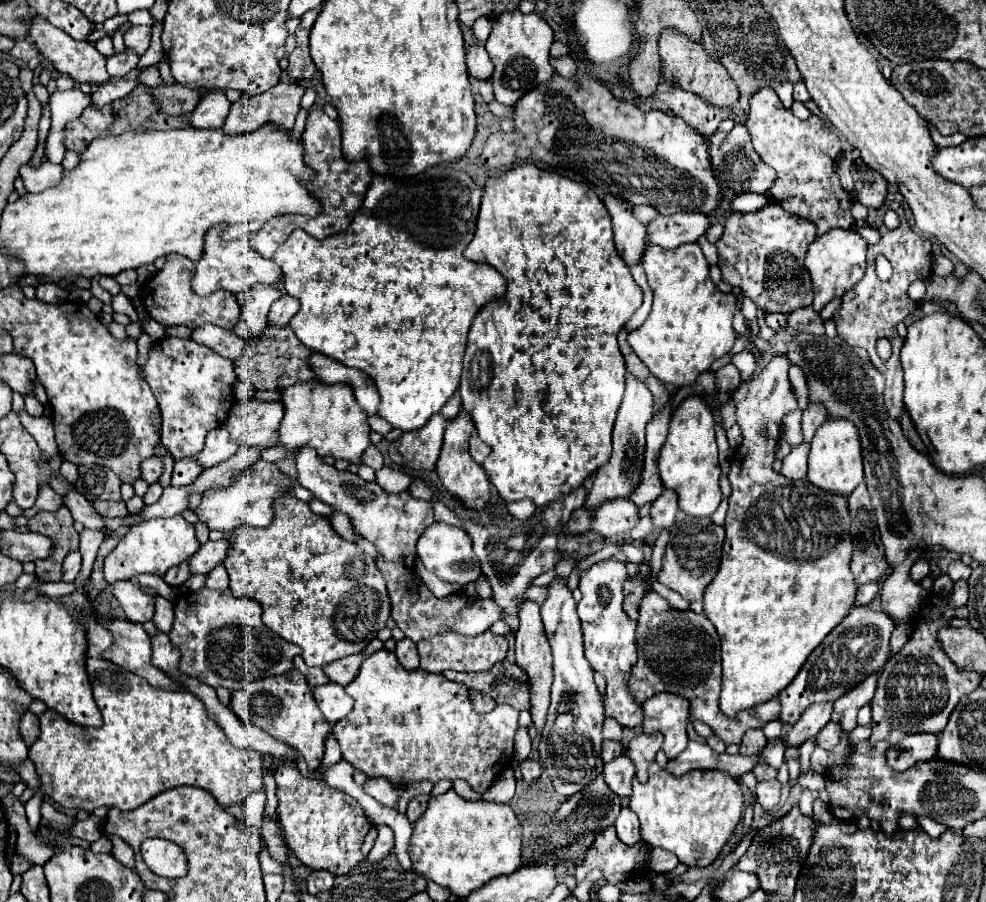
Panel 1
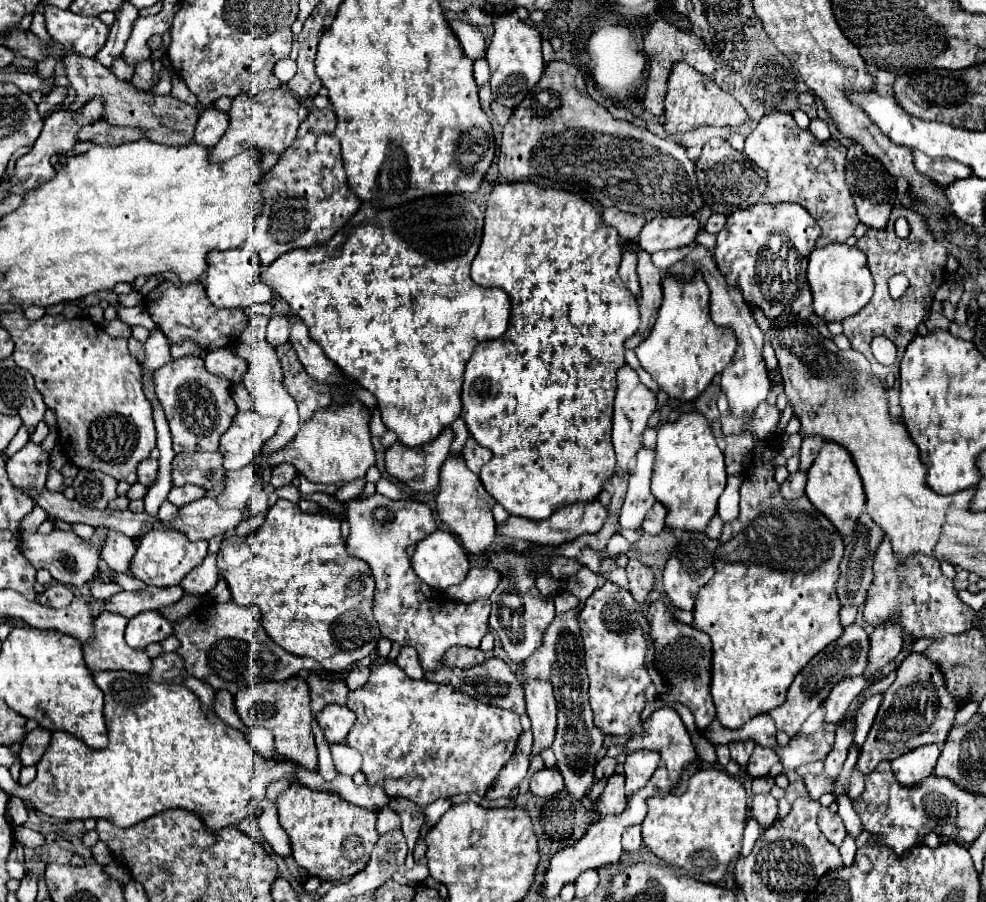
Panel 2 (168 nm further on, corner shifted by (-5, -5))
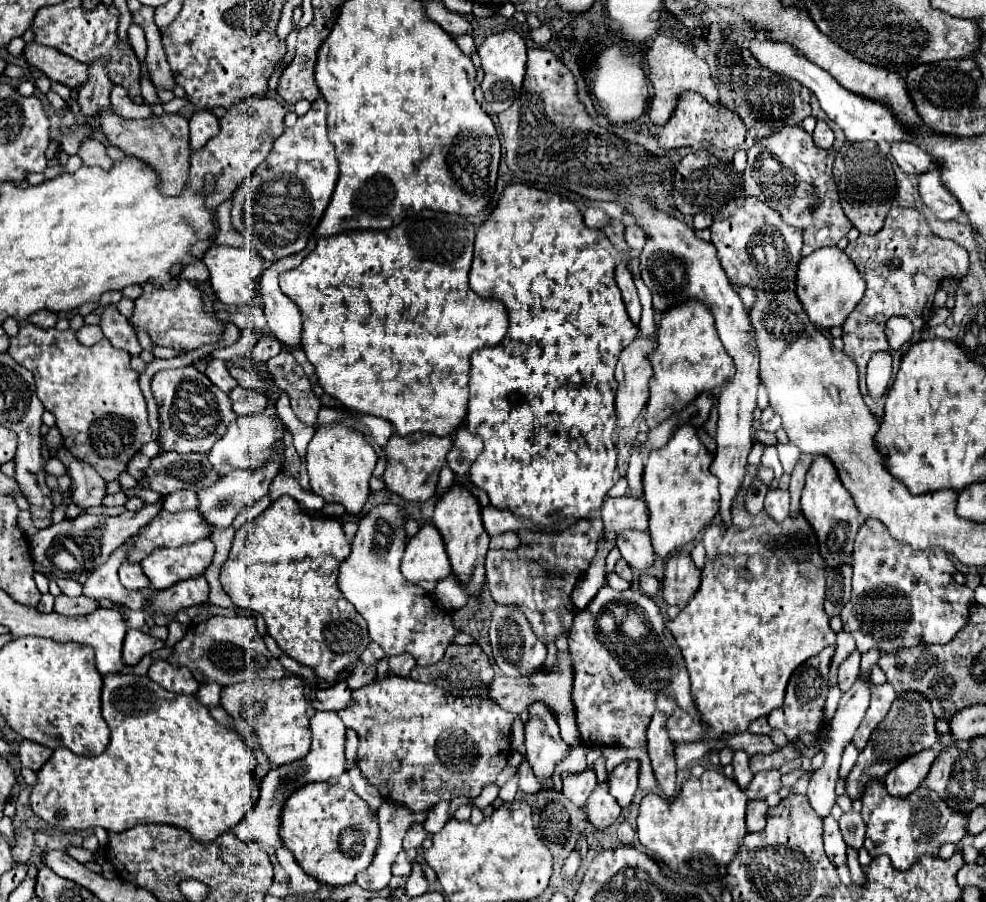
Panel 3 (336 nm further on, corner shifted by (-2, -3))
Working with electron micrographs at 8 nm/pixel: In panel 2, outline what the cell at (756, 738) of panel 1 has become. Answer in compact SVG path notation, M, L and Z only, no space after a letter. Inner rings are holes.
M755 746L755 752L753 752L751 760L749 760L749 768L747 768L747 772L749 772L749 776L759 778L759 776L769 774L771 766L777 764L777 762L779 762L779 760L777 760L777 756L773 756L773 750L771 750L771 748Z

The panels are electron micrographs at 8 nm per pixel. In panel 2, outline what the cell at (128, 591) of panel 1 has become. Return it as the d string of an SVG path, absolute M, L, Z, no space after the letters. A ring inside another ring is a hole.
M143 612L129 620L125 640L131 648L147 648L153 642L163 642L173 634L173 626L159 612Z

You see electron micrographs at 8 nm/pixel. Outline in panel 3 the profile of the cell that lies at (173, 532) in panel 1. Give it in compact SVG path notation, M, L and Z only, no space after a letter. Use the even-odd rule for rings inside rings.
M210 538L178 548L152 550L142 562L144 574L150 578L152 588L166 590L168 586L204 574L214 556L214 544Z

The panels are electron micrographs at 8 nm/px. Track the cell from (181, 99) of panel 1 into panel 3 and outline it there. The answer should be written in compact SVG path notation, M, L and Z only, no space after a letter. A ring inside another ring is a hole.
M106 108L102 110L102 114L98 114L98 120L110 144L118 146L124 154L136 156L142 162L150 164L154 170L158 170L164 194L172 196L184 188L190 166L190 142L188 142L188 120L182 114L162 114L150 116L146 120L126 120L118 116L112 108Z

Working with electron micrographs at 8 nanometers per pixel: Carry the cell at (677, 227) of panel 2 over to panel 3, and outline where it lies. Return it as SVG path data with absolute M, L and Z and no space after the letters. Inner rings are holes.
M636 224L626 228L624 238L626 238L626 242L628 242L630 248L638 248L638 250L642 250L642 246L646 244L646 232L642 230L642 226L636 226Z

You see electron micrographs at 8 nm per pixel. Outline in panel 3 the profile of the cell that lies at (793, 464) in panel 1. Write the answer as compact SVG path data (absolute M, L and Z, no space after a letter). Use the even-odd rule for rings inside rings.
M776 488L770 490L766 494L766 502L764 502L764 510L776 520L782 522L782 518L786 518L790 514L790 492Z

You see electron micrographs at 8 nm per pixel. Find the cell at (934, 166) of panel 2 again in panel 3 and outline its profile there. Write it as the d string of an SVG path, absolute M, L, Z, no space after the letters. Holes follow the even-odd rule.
M894 142L892 144L892 156L896 164L908 172L908 174L924 174L926 172L926 150L922 150L918 144L908 144L906 142Z

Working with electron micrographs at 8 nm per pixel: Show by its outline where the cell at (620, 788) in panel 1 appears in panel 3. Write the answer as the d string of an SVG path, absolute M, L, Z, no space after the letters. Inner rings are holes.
M600 782L586 800L588 820L596 826L596 830L604 830L618 820L620 812L622 808L618 806L618 802L614 802L610 790L606 790L606 782Z

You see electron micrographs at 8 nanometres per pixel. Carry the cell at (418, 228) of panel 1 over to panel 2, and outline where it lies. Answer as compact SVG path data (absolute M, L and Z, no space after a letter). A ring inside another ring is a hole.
M445 196L445 198L433 198L437 208L433 206L433 208L423 212L421 210L423 202L425 200L409 202L405 206L405 210L387 210L387 212L381 212L381 214L375 208L371 208L369 204L361 204L359 226L345 226L327 244L287 252L285 256L279 256L271 266L267 266L261 274L261 280L265 284L269 284L269 288L275 294L279 294L291 306L293 314L299 314L299 318L309 328L311 338L323 348L325 356L341 372L345 372L347 378L353 378L359 386L363 386L365 390L369 390L375 396L383 424L389 430L393 430L405 446L411 446L411 448L435 440L441 434L443 428L451 426L451 422L461 416L461 380L463 380L465 364L471 358L477 344L487 342L487 340L495 340L497 336L503 336L503 332L507 330L507 324L509 324L509 314L511 314L509 296L501 288L481 288L481 286L473 284L473 280L469 276L469 268L471 268L471 262L473 262L473 258L479 250L481 234L483 234L483 212L481 212L481 208L475 202L465 200L461 196Z

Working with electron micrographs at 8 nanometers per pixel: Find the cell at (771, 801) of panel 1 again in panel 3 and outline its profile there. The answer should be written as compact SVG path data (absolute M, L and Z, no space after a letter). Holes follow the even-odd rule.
M750 800L748 814L746 814L746 828L748 832L760 832L766 826L766 800Z

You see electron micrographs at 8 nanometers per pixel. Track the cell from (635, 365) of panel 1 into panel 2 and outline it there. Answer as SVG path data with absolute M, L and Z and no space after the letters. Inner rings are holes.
M635 248L633 252L637 252L637 256L639 256L637 258L637 274L639 274L639 284L641 284L641 300L639 300L641 326L639 326L637 334L625 342L625 348L637 348L651 334L651 328L655 324L659 306L663 300L661 270L655 268L655 264L651 262L651 256L645 250Z

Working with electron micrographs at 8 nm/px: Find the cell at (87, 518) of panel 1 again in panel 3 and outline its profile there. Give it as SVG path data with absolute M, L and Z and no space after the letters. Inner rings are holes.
M122 562L120 566L120 582L126 586L126 588L146 588L150 586L148 578L144 576L140 564L136 562Z

